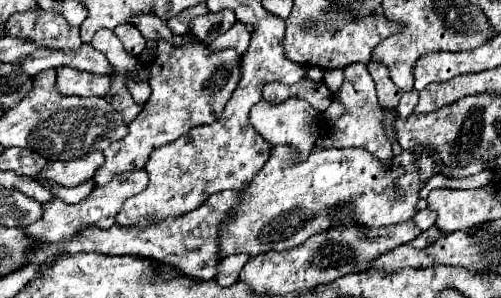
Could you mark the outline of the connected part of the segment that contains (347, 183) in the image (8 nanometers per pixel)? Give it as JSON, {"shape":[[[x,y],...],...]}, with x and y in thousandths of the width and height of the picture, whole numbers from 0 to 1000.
{"shape":[[[573,487],[545,493],[537,513],[537,534],[517,567],[517,581],[481,634],[477,681],[457,701],[453,728],[437,748],[437,862],[453,862],[465,849],[493,849],[497,862],[509,862],[529,842],[569,842],[581,829],[593,829],[609,815],[621,789],[649,775],[661,755],[661,728],[653,701],[681,674],[709,674],[713,735],[721,755],[733,762],[772,762],[788,748],[816,742],[828,721],[828,681],[836,668],[836,587],[828,554],[828,520],[816,507],[804,507],[796,527],[788,527],[780,574],[768,574],[729,500],[625,500],[625,513],[613,527],[613,540],[593,547],[585,500]]]}

